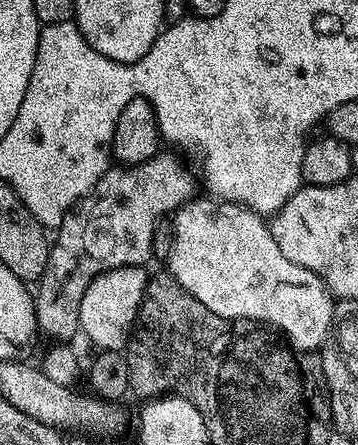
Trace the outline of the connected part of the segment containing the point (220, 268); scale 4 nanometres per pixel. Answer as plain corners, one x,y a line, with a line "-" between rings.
216,199
200,200
189,201
174,214
173,249
166,260
172,277
186,291
190,291
190,295
194,295
198,303
210,307
214,315
265,321
288,333
291,344
297,350
319,350
328,340
334,308
334,298
320,276
298,263
290,263
290,259
282,255
263,216
242,205
221,203

